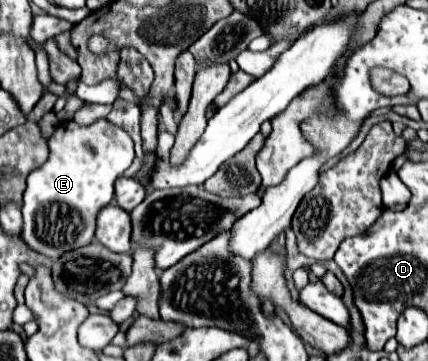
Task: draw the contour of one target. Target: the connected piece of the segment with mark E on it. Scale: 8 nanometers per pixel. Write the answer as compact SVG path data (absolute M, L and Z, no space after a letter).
M107 119L87 127L67 121L61 127L63 133L53 133L47 141L49 159L29 173L23 197L23 241L49 259L93 241L97 213L111 203L115 179L135 159L129 133Z

